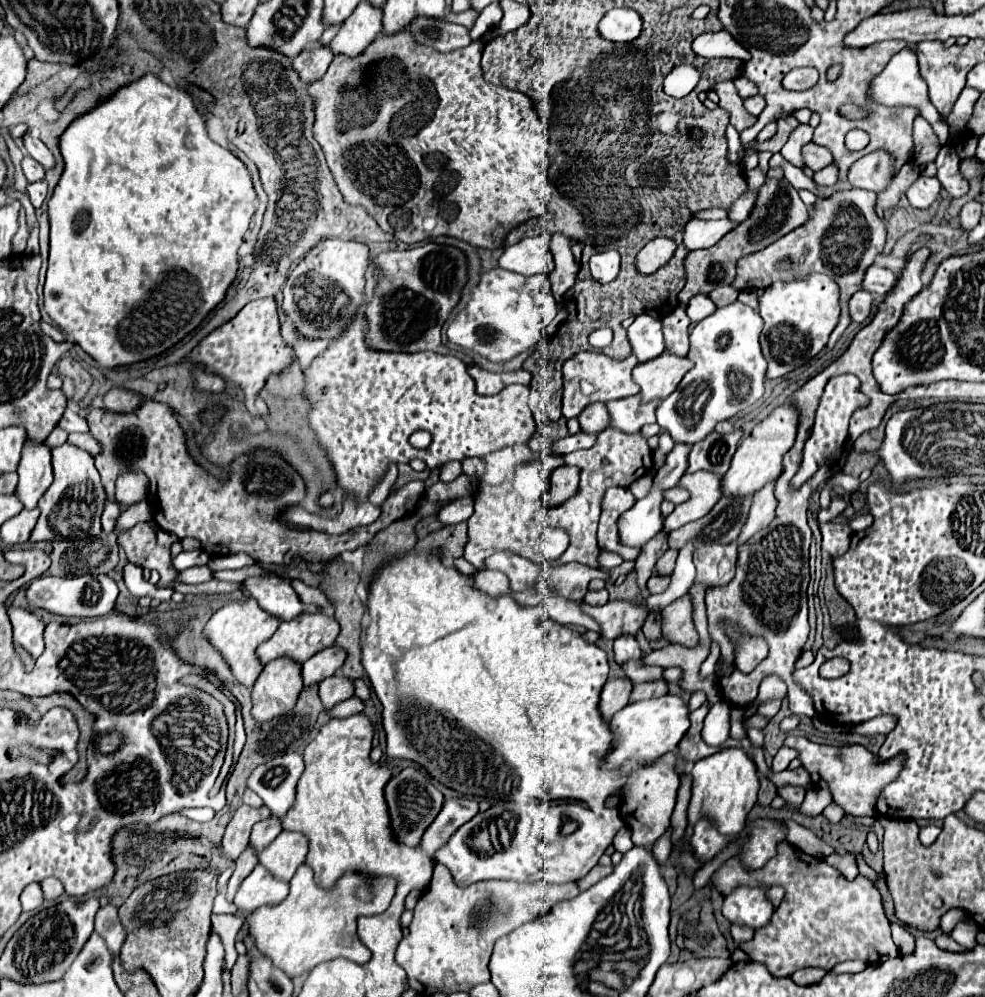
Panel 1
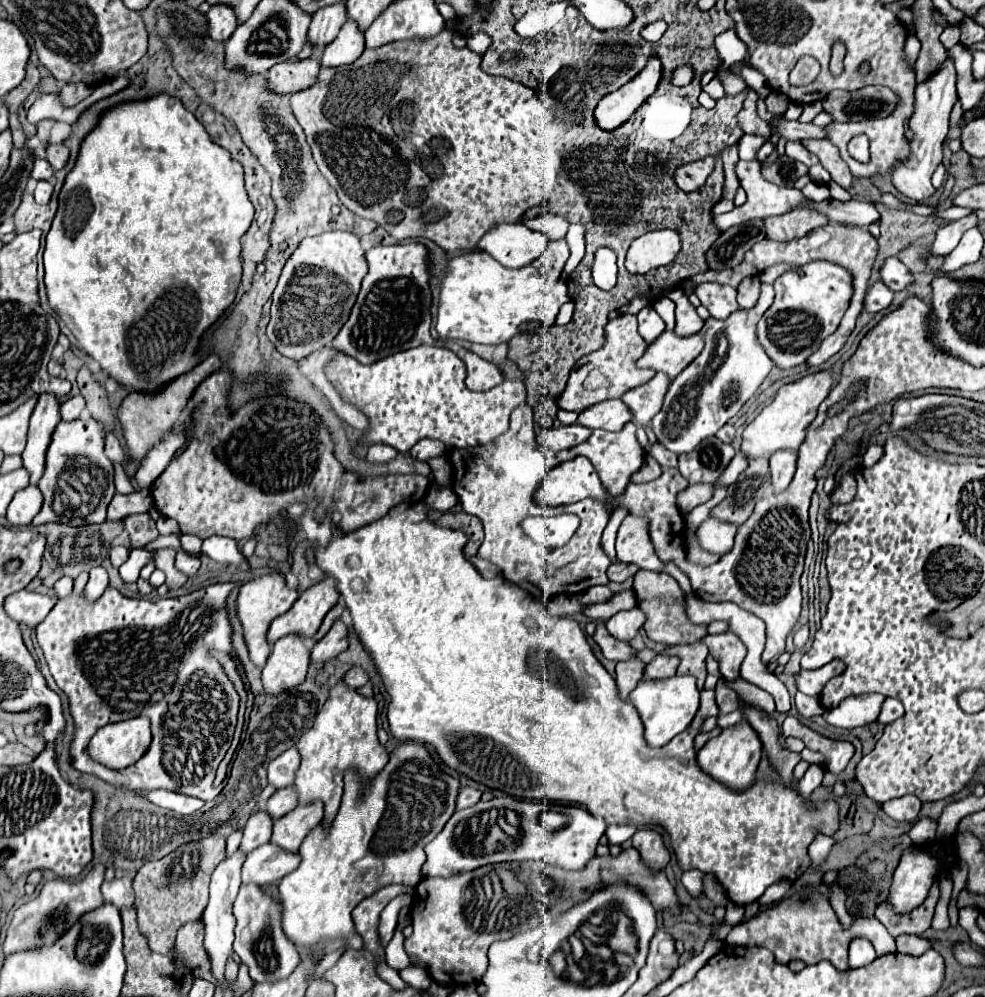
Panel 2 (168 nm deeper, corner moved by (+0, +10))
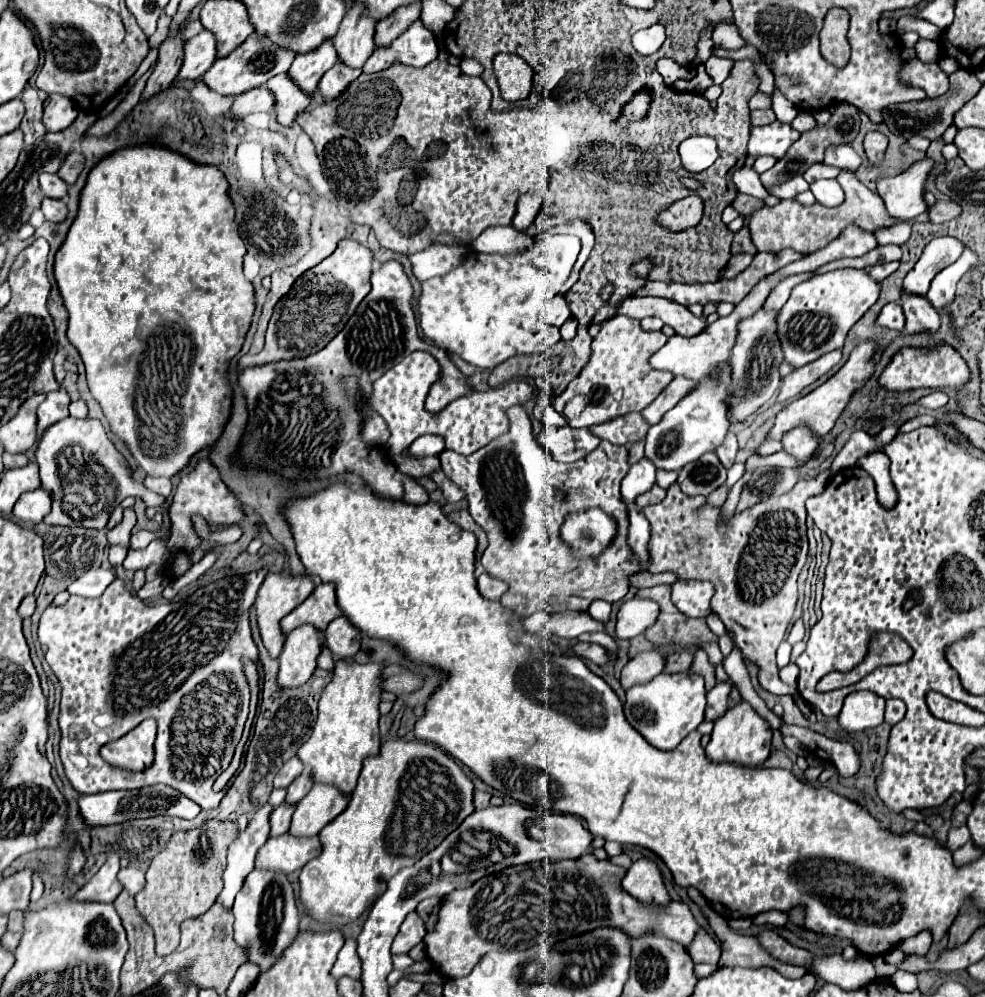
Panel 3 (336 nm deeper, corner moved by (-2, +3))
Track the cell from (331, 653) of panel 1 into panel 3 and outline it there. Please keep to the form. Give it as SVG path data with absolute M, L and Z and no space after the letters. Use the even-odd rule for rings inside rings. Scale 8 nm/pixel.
M340 616L326 628L326 646L334 658L352 658L360 650L360 630L356 630L348 618Z

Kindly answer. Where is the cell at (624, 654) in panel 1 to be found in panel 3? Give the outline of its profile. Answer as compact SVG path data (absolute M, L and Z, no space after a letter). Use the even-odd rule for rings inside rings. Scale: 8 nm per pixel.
M642 598L626 600L618 612L616 638L630 640L644 634L656 622L658 612L660 612L658 604L652 600L642 600Z

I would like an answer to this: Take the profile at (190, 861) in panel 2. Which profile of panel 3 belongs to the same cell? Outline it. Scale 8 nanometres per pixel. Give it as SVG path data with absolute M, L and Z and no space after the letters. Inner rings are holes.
M208 822L208 824L188 830L188 832L176 832L172 836L172 840L168 842L166 850L160 852L152 860L152 864L146 872L146 886L142 892L136 894L136 908L146 918L150 928L154 930L158 956L168 956L176 950L176 946L180 942L180 924L184 920L202 916L216 902L216 896L220 894L220 886L222 886L220 874L224 872L224 866L226 866L226 850L236 840L236 836L238 836L238 830L236 830L234 822Z

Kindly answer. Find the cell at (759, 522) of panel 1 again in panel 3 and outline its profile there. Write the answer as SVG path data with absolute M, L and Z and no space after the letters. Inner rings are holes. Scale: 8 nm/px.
M800 426L800 428L784 434L782 444L784 444L784 450L790 456L794 456L798 462L808 462L810 456L814 454L816 446L818 446L818 438L810 430Z

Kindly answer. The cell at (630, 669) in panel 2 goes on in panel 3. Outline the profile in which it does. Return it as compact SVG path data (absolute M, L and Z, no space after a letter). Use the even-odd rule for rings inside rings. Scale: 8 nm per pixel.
M658 650L642 652L634 656L622 670L620 684L624 690L636 686L636 684L646 684L648 680L656 678L664 670L664 656Z

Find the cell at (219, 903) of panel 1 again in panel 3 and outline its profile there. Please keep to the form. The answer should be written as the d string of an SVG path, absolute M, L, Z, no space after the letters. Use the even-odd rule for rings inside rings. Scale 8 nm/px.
M252 870L244 880L242 890L236 894L232 914L234 914L234 940L246 952L248 962L260 968L260 974L268 972L280 958L280 954L296 940L300 916L286 874Z

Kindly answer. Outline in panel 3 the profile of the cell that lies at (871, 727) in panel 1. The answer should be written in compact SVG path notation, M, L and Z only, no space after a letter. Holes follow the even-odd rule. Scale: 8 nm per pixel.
M886 700L886 714L884 714L884 720L890 724L890 726L894 726L894 724L898 724L902 718L904 718L904 714L906 714L906 706L904 706L904 702L902 700Z

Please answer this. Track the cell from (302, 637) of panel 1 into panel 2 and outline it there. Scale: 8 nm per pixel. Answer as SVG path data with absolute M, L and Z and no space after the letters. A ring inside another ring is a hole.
M326 577L312 587L308 587L298 601L284 615L276 617L268 631L268 643L274 645L280 637L290 633L300 633L302 637L312 637L326 613L338 603L338 591L334 579Z

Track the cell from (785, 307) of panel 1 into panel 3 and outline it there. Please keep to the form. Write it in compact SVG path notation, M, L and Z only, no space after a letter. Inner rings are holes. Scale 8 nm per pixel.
M842 268L826 274L816 274L810 280L794 286L788 302L776 316L784 362L788 362L794 368L800 368L826 352L842 348L848 330L878 300L878 294L880 284L874 282L864 270L856 268Z

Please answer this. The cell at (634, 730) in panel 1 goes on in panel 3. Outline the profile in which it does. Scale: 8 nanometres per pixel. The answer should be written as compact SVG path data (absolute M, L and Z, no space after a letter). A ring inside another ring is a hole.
M684 672L684 674L660 674L654 680L632 686L626 692L624 712L628 722L658 750L672 750L682 738L700 726L704 720L706 690L704 678Z

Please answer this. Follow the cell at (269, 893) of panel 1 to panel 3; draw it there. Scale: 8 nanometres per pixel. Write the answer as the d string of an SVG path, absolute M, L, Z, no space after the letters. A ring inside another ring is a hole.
M284 834L280 838L268 838L258 850L254 866L258 870L272 870L290 874L320 854L318 836L312 838L292 838Z

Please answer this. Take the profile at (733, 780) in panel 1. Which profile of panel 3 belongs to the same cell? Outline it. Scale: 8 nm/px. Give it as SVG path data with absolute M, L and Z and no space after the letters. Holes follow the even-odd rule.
M740 702L732 706L720 720L716 720L712 740L706 746L706 756L710 758L710 762L732 762L738 766L756 768L770 756L770 742L772 730L768 722L748 702Z

